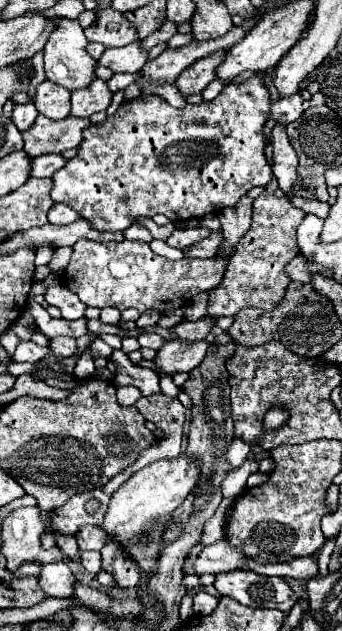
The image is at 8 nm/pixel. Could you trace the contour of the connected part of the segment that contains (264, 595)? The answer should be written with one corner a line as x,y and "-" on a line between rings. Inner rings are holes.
253,571
219,573
213,587
221,595
229,595
249,607
275,607
289,611
297,603
297,595
279,577
265,577

